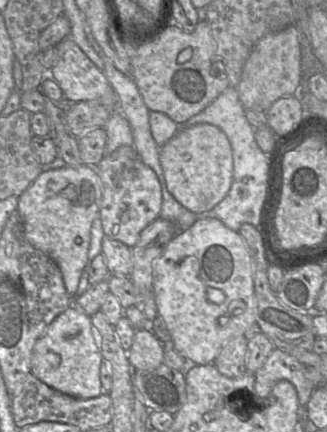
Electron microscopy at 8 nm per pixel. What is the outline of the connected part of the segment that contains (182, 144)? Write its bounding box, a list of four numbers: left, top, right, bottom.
[159,123,231,213]

